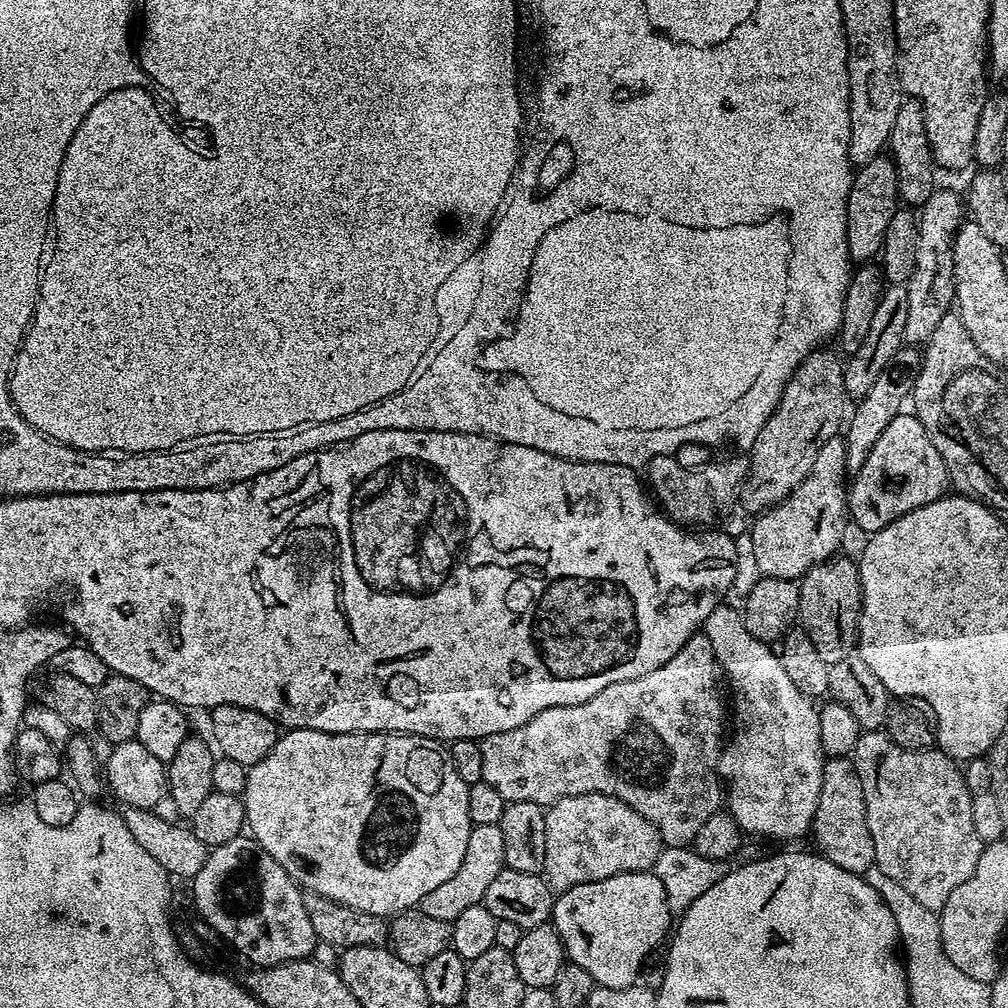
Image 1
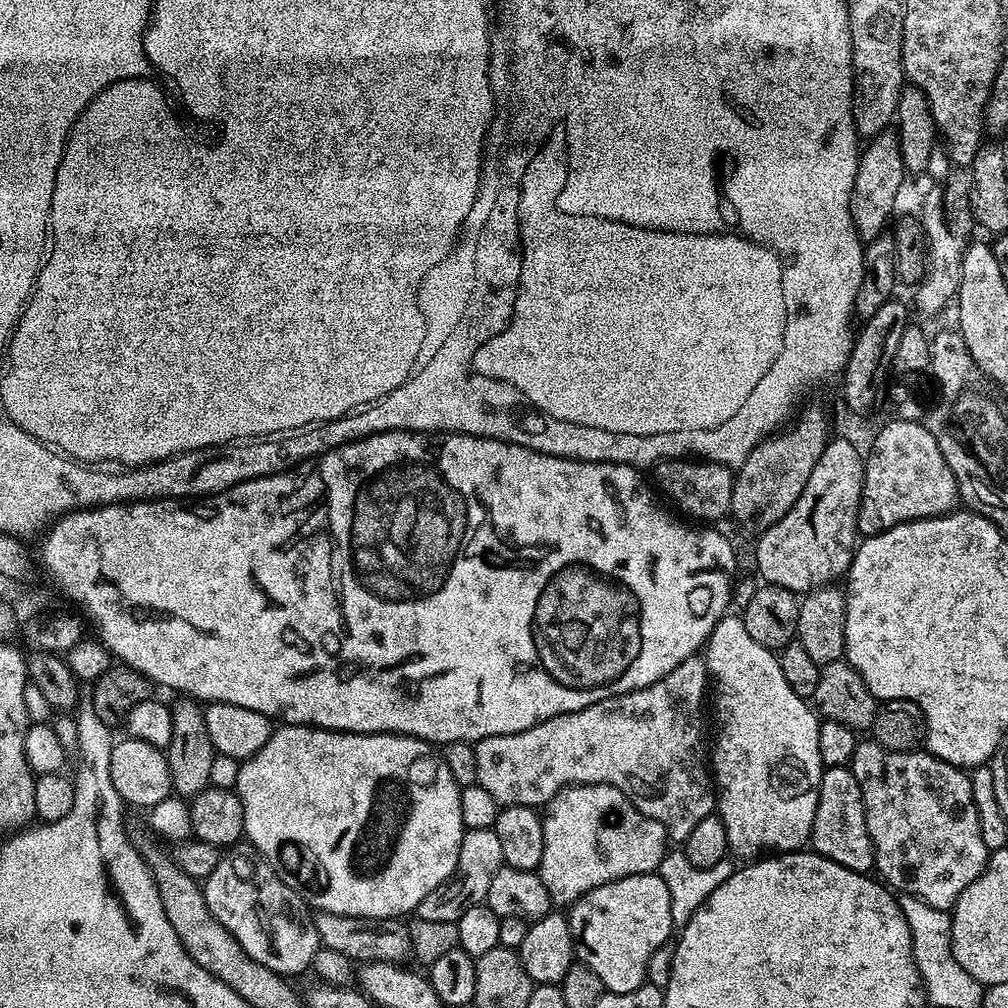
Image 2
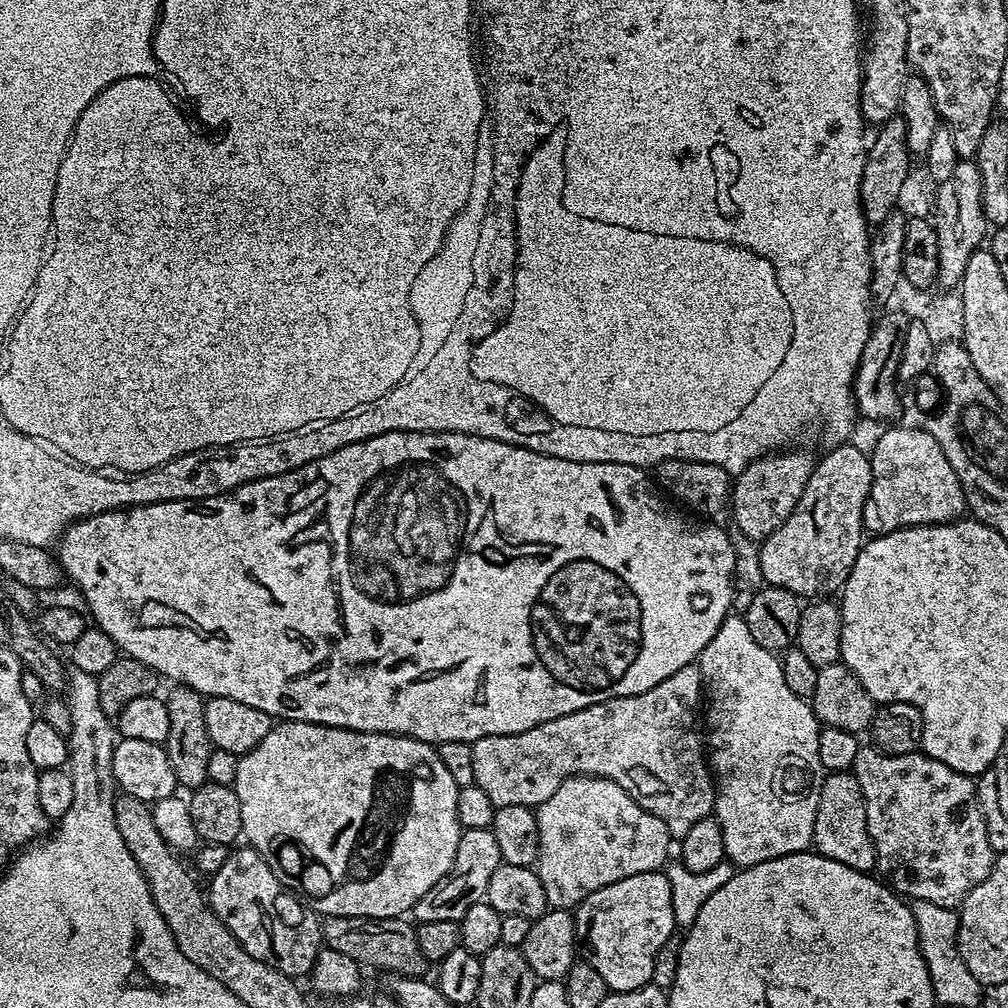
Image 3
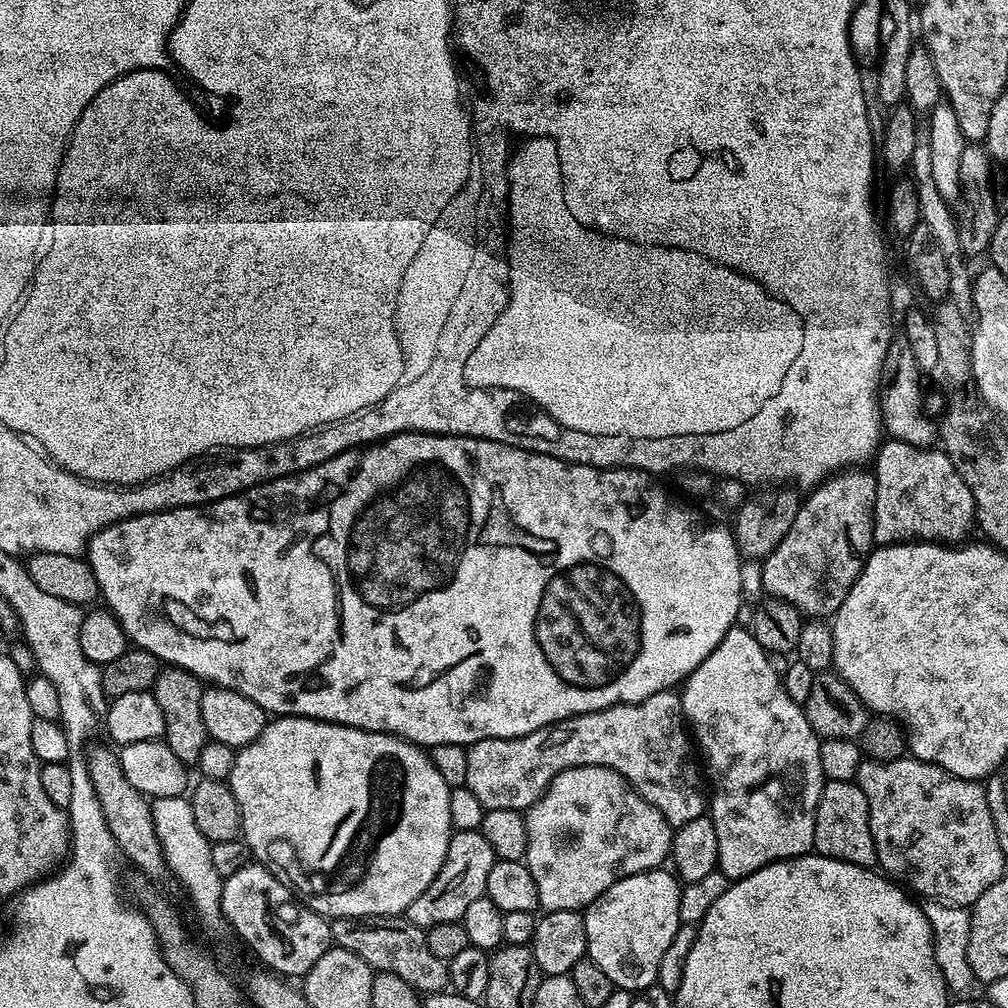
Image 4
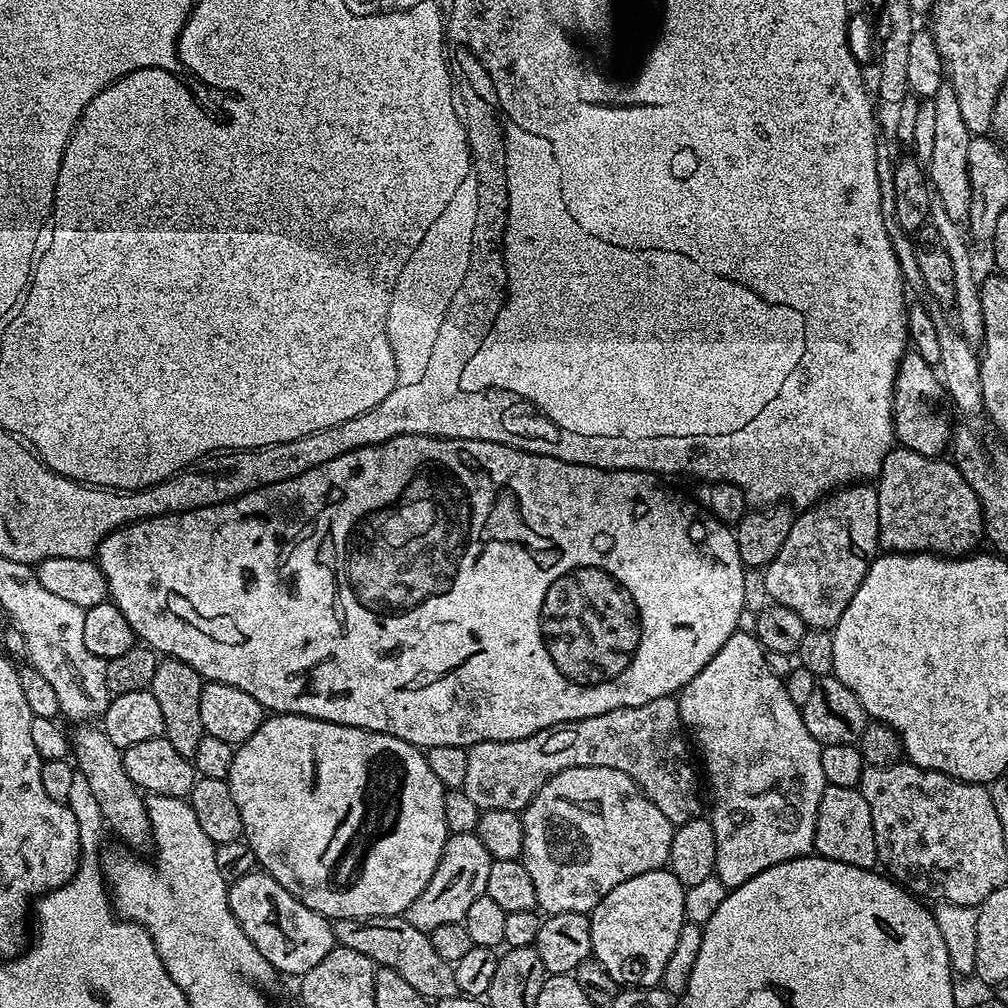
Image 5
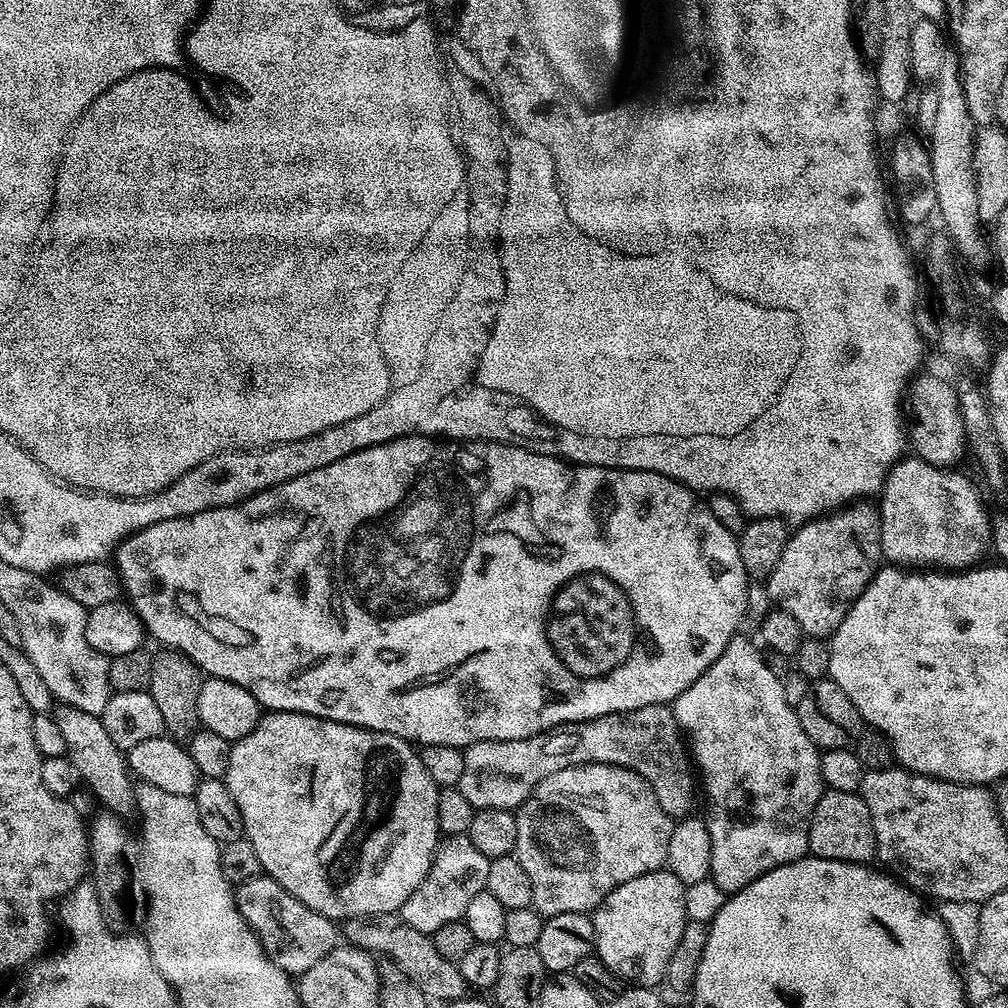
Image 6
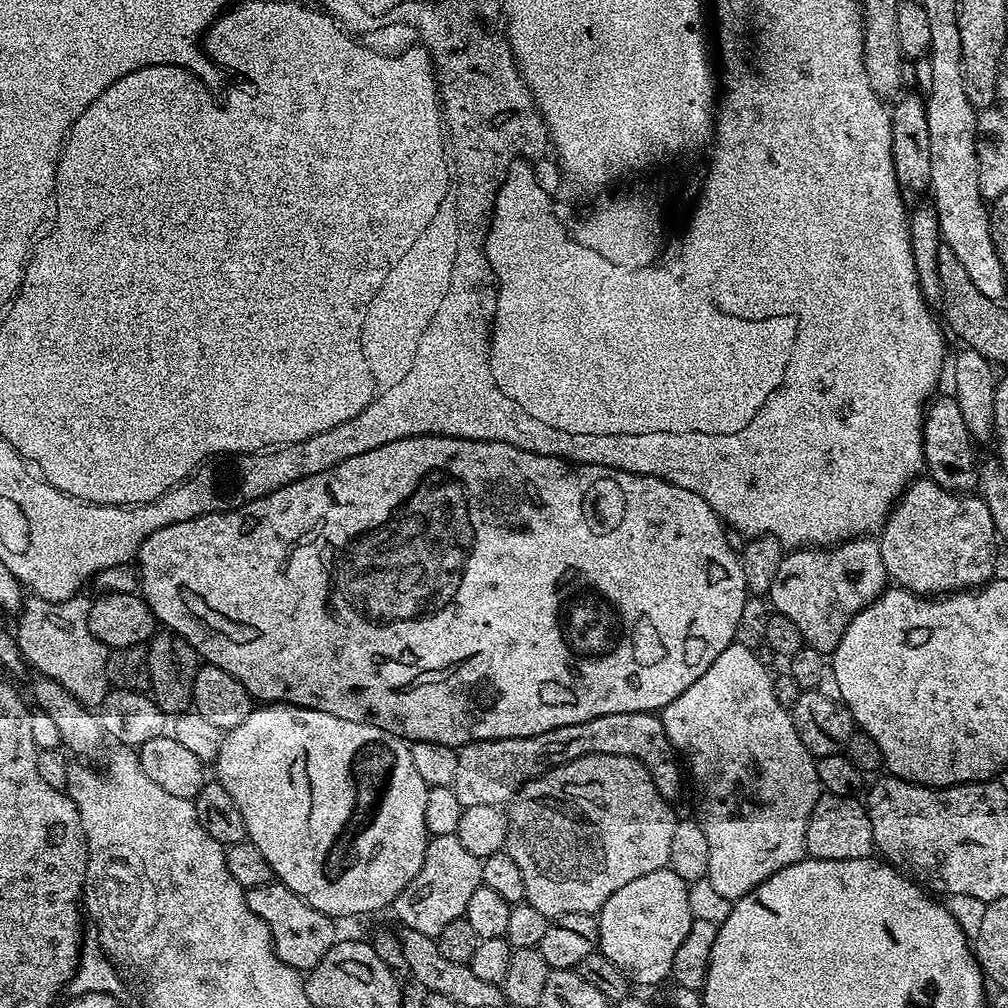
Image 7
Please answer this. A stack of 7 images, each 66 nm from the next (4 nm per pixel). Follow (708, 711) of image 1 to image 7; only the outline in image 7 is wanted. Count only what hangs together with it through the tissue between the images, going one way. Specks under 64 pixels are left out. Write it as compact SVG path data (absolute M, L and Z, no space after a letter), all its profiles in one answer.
M656 712L606 714L570 726L558 726L554 730L543 732L537 736L511 736L501 740L479 740L473 744L465 744L458 751L458 771L454 774L454 782L451 787L464 809L470 806L504 806L529 780L535 780L537 776L555 769L557 764L565 764L571 760L594 754L632 756L634 759L640 760L642 766L646 766L646 770L652 775L654 786L663 794L665 800L676 802L676 799L679 798L682 764L670 738L666 738L666 730Z

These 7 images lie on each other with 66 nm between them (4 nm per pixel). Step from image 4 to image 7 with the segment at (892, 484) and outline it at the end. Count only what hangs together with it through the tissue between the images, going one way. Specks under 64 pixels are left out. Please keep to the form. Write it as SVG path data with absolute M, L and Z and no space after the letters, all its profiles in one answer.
M917 478L905 488L878 539L889 581L921 598L975 590L997 575L998 537L988 503L976 494L946 490L931 478Z

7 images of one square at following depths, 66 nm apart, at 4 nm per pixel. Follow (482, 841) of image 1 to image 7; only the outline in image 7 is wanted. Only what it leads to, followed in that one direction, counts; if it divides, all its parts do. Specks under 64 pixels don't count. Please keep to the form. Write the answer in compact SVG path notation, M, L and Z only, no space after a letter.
M456 835L431 837L418 874L414 874L412 881L395 898L394 909L401 925L433 938L442 934L449 922L463 917L474 890L482 886L481 863L481 857L470 854Z

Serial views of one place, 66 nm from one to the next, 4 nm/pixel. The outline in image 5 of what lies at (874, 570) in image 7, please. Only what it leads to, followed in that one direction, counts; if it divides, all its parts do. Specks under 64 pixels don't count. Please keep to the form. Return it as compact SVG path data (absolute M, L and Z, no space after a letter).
M857 482L851 486L841 487L839 490L825 496L823 500L817 500L813 507L801 511L799 515L793 519L792 525L790 526L790 534L786 534L786 542L782 542L782 550L778 550L778 554L768 563L767 568L763 569L762 572L769 601L794 610L794 614L798 614L798 618L802 618L802 622L809 629L831 630L835 628L838 618L842 618L846 606L850 606L850 598L854 598L854 594L858 594L858 586L862 586L862 578L866 578L868 565L872 563L874 557L877 555L879 542L878 494L876 493L875 487L868 482Z

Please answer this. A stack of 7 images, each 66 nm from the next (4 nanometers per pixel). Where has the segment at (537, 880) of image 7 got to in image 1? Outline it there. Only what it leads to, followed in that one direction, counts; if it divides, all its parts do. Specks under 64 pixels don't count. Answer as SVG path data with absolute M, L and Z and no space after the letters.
M591 792L577 796L563 796L558 802L547 805L546 818L546 858L544 859L543 877L549 888L557 893L567 888L582 886L586 882L598 882L623 872L647 872L655 866L662 849L660 832L638 810L626 806L616 796L607 796Z

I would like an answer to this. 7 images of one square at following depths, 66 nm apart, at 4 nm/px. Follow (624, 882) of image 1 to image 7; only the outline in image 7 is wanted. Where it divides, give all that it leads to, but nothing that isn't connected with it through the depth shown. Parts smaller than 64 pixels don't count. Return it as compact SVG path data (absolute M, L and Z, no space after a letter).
M659 868L654 874L642 874L642 878L626 882L622 890L614 890L601 906L599 951L604 952L633 985L660 984L671 977L674 954L693 922L689 887L689 881L678 878L671 868Z

